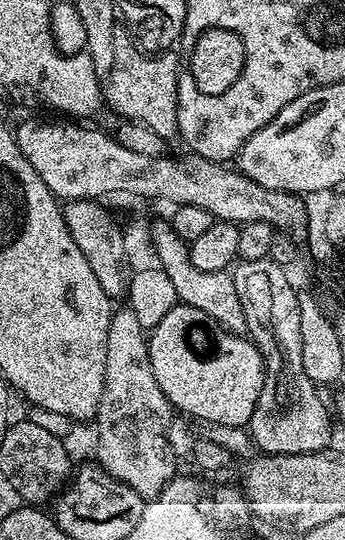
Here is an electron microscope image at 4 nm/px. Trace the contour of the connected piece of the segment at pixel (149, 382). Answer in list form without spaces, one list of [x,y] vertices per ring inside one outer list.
[[[123,305],[119,310],[116,308],[110,314],[105,391],[100,397],[95,418],[95,424],[97,424],[97,457],[95,459],[113,478],[127,483],[146,499],[157,497],[173,480],[177,471],[175,470],[177,461],[168,436],[167,413],[170,411],[170,403],[163,395],[151,367],[147,331],[139,324],[134,311],[128,305]]]

